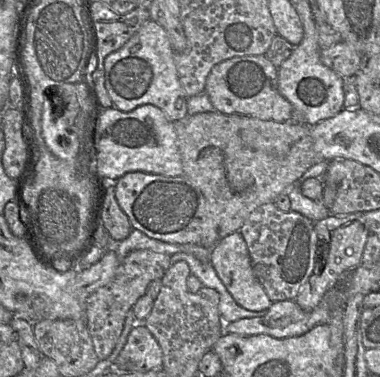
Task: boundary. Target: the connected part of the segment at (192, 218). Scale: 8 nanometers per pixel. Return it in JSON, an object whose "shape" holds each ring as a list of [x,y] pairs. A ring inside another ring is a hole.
{"shape":[[[141,171],[128,172],[116,180],[115,197],[133,229],[166,243],[200,245],[205,221],[205,198],[184,175],[168,177]]]}

